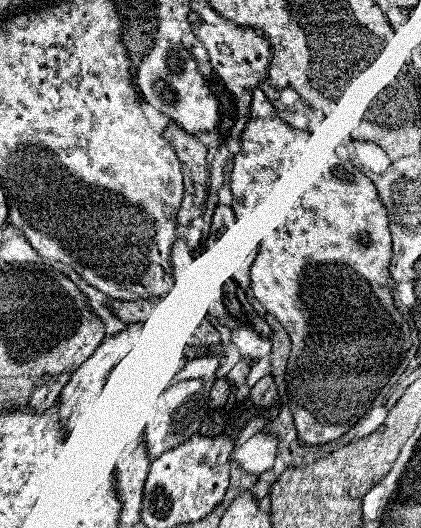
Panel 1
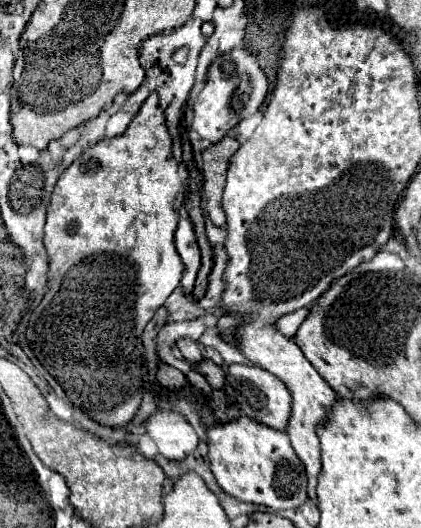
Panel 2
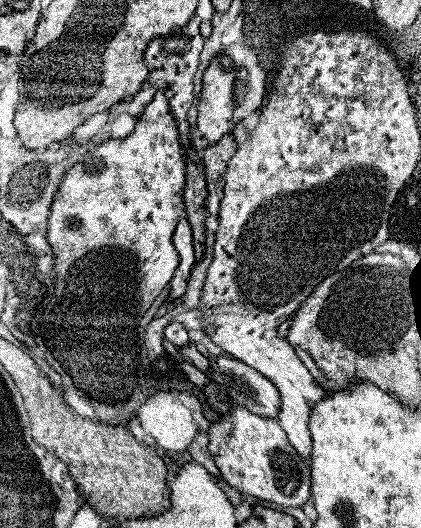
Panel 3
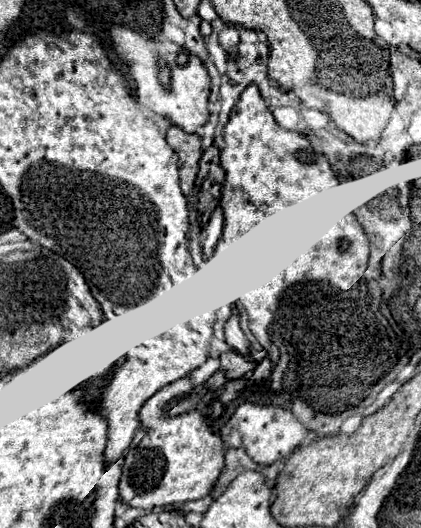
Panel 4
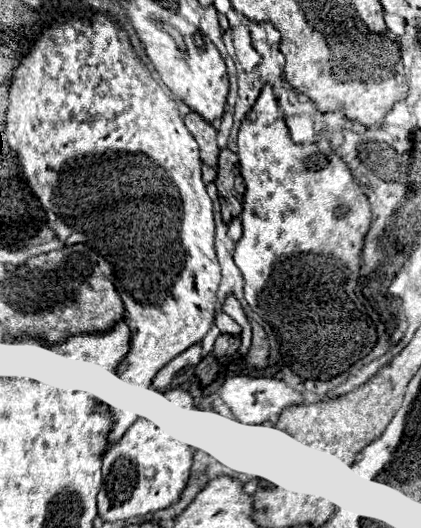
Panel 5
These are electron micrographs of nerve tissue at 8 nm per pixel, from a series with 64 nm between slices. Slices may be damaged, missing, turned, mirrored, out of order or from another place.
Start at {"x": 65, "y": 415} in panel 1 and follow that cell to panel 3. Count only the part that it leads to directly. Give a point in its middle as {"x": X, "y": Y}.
{"x": 308, "y": 195}

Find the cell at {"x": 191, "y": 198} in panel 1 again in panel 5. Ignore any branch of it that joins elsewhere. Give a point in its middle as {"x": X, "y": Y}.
{"x": 204, "y": 134}

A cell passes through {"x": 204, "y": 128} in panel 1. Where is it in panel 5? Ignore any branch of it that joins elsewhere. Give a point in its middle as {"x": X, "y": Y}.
{"x": 197, "y": 76}

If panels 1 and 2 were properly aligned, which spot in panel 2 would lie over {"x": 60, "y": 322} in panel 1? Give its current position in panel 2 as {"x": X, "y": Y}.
{"x": 346, "y": 332}

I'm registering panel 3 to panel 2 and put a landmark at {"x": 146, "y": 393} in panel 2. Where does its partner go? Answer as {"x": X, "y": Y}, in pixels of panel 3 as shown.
{"x": 142, "y": 383}

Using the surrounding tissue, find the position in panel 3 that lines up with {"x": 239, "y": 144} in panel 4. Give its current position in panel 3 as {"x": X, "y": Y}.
{"x": 167, "y": 153}

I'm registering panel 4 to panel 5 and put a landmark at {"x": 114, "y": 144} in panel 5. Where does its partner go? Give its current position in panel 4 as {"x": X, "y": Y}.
{"x": 87, "y": 164}

